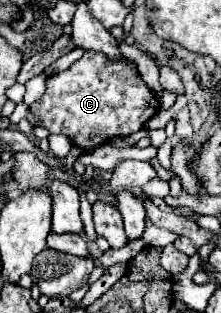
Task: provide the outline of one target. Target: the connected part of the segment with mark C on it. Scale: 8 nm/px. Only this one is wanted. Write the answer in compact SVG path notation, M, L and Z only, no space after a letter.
M86 51L70 69L46 79L44 97L30 107L30 111L40 117L42 127L50 133L70 137L70 141L84 151L100 147L112 137L126 137L140 131L158 109L158 97L146 87L130 63L114 61L94 51Z

